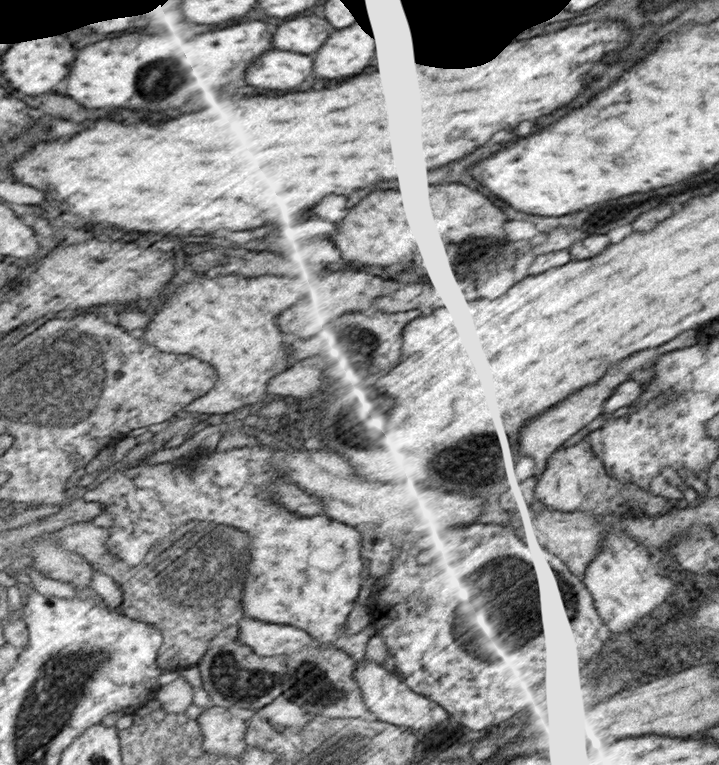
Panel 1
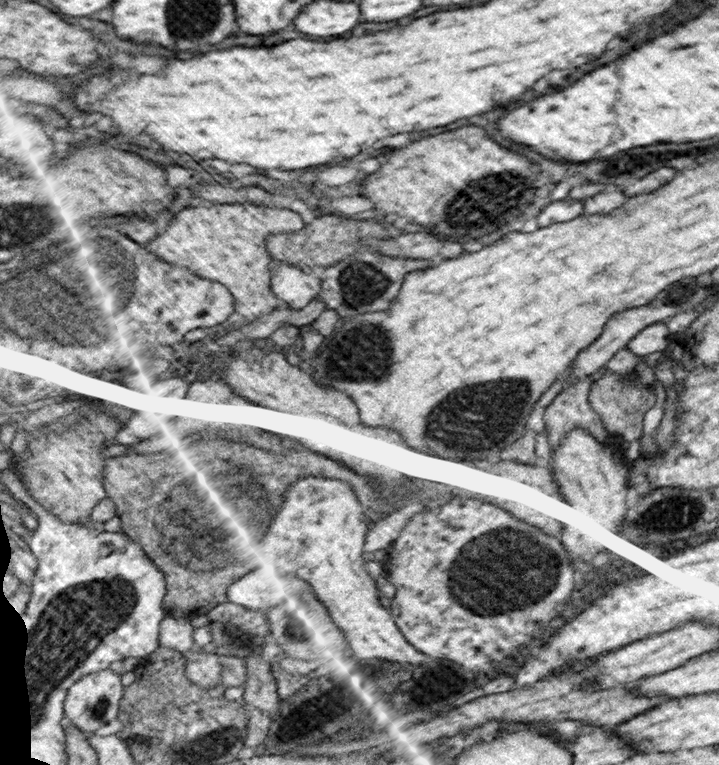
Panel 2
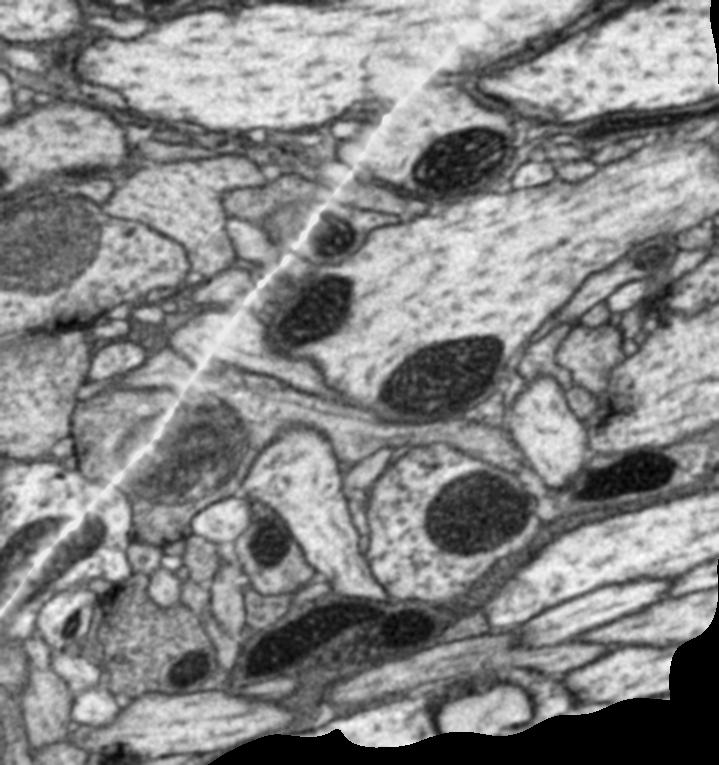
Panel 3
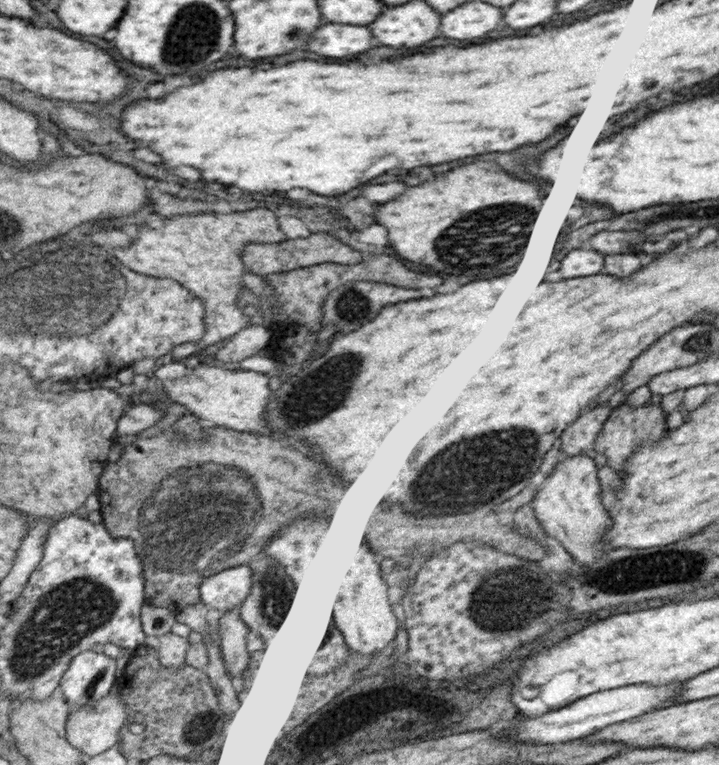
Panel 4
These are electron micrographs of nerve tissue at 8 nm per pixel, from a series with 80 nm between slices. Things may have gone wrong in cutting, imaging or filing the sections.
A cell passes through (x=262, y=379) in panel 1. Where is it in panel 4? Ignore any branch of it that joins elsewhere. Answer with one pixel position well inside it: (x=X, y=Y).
(x=205, y=253)

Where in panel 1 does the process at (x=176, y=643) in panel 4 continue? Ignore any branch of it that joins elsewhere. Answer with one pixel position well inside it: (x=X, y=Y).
(x=225, y=734)

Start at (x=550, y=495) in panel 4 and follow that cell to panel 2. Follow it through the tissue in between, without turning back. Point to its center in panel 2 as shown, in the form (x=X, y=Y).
(x=594, y=488)

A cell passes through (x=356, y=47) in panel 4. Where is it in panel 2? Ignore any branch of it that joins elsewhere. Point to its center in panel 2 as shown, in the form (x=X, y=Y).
(x=325, y=18)

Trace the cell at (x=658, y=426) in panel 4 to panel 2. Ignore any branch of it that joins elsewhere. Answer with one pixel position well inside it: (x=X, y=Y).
(x=621, y=402)

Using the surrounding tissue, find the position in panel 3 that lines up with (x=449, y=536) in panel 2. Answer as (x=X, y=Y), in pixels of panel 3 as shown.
(x=425, y=476)

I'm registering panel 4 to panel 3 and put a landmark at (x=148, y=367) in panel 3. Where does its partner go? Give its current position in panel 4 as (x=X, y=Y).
(x=174, y=426)

